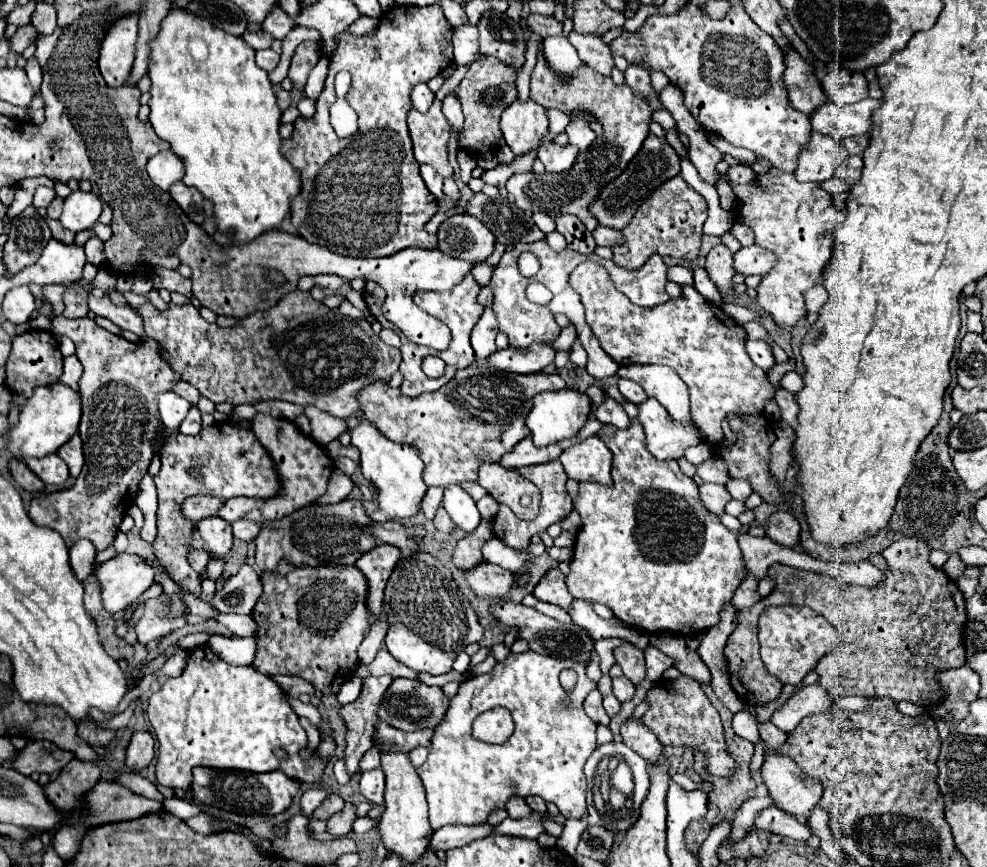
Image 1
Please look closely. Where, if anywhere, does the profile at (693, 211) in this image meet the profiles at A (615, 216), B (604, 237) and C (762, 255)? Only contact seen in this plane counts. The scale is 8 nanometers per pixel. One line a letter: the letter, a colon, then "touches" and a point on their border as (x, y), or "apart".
A: touches (646, 199)
B: touches (619, 238)
C: apart

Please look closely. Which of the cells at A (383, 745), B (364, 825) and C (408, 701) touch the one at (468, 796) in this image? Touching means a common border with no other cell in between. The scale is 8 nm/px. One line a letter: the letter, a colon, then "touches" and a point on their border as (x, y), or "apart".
A: touches (431, 737)
B: apart
C: touches (445, 714)

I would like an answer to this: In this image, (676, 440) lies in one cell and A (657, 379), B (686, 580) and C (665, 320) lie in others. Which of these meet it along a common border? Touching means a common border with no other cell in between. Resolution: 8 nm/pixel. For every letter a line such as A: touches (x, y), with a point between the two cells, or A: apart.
A: touches (668, 411)
B: touches (648, 448)
C: touches (699, 429)

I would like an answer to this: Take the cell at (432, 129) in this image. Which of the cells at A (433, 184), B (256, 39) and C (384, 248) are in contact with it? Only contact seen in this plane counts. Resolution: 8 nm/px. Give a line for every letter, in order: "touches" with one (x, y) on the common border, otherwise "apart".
A: touches (434, 169)
B: apart
C: touches (410, 139)

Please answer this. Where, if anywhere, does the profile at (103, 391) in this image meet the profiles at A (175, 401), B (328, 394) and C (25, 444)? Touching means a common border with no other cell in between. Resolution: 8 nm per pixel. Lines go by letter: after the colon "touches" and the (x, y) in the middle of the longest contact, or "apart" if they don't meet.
A: touches (157, 405)
B: touches (165, 359)
C: touches (81, 410)

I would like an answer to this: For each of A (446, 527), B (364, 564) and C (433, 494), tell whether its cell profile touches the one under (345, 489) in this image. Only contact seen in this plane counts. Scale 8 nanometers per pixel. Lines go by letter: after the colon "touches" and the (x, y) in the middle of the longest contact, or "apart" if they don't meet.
A: apart
B: apart
C: apart

